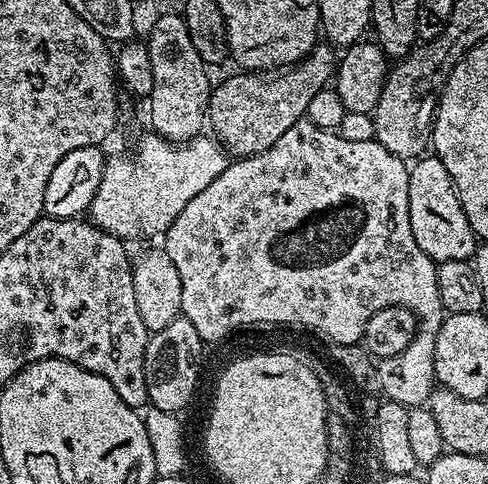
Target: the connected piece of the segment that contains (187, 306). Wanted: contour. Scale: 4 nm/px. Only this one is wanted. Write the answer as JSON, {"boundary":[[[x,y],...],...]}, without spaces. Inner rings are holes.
{"boundary":[[[307,118],[294,122],[294,126],[290,126],[290,130],[286,130],[286,134],[282,134],[282,138],[278,138],[278,142],[274,142],[274,146],[270,146],[270,150],[262,150],[262,154],[257,156],[246,156],[236,158],[229,163],[226,170],[222,170],[222,174],[218,174],[218,178],[214,178],[214,182],[210,182],[210,186],[206,186],[206,190],[202,190],[202,194],[197,194],[196,197],[190,198],[190,202],[186,202],[182,213],[171,223],[167,231],[164,233],[165,242],[162,246],[166,253],[173,259],[174,266],[178,269],[179,277],[182,281],[182,306],[181,315],[188,321],[192,322],[200,340],[206,344],[224,340],[231,334],[235,328],[244,328],[247,324],[297,324],[300,328],[352,328],[356,324],[356,296],[361,296],[364,299],[365,317],[373,316],[378,310],[382,310],[386,306],[402,306],[406,310],[410,310],[417,318],[418,327],[416,329],[415,342],[406,350],[402,350],[402,354],[391,356],[386,362],[379,365],[380,381],[382,382],[382,393],[387,399],[398,402],[404,405],[405,408],[411,410],[427,405],[429,398],[432,396],[434,389],[437,387],[436,371],[434,370],[434,362],[432,361],[431,344],[438,338],[438,330],[442,326],[446,315],[442,306],[442,298],[438,298],[438,278],[436,277],[436,264],[426,254],[422,254],[422,250],[418,250],[418,242],[414,242],[414,230],[410,230],[410,198],[408,197],[408,170],[409,165],[401,160],[399,156],[390,154],[390,150],[386,150],[386,146],[382,146],[375,138],[366,142],[349,142],[346,138],[340,136],[339,131],[331,128],[319,128],[314,126],[314,122],[310,122]]]}

